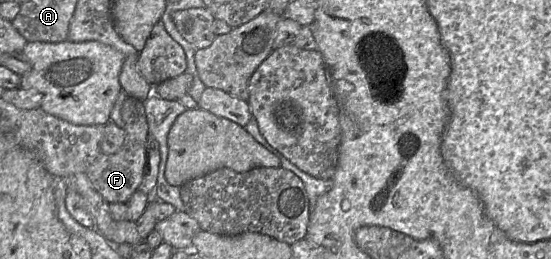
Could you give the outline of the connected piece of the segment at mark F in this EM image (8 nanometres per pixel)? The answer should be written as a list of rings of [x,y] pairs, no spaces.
[[[127,97],[121,109],[124,121],[125,141],[122,148],[110,155],[100,153],[85,172],[94,189],[109,204],[125,203],[140,188],[146,166],[146,142],[148,124],[144,104],[134,97]]]

